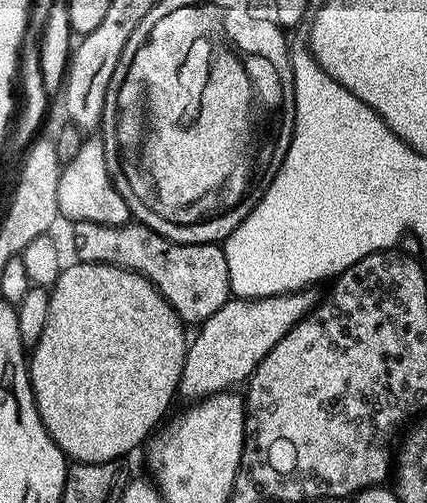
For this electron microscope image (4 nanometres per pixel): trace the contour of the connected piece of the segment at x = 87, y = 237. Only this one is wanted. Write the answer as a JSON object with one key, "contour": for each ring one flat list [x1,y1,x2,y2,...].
{"contour":[[83,221,82,223,73,223,71,229,73,229,73,247,77,250,76,258,80,260,80,262,110,263,116,267,122,267,128,271,139,273,144,279,151,281,151,285,155,285,159,289,161,296,169,302,171,309,175,309,175,313,180,317,181,322,186,325,200,325,204,323,207,317,211,317,211,313,218,311,231,297,231,292,229,290,229,270,227,269,227,257,225,256,224,246,215,243,176,243,167,237,163,237,159,233,155,233,152,226,146,225,146,227,144,227,143,224,136,223,136,221,124,223,122,227,119,225,99,225,91,221]]}

